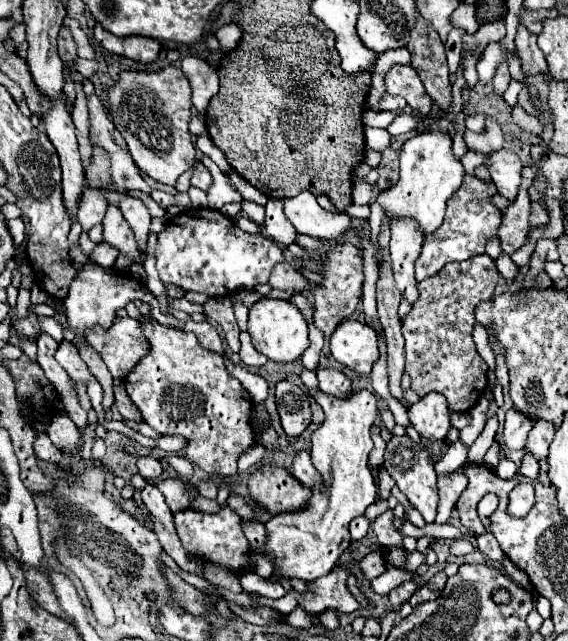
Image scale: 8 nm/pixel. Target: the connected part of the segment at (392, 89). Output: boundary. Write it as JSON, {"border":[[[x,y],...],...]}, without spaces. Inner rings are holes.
{"border":[[[394,65],[386,75],[386,91],[390,95],[400,95],[412,107],[414,115],[426,117],[432,109],[432,99],[428,97],[418,73],[412,65]]]}

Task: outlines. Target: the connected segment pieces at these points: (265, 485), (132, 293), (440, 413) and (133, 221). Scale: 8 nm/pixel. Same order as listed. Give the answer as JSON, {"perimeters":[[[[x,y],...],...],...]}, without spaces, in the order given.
{"perimeters":[[[[266,463],[248,479],[248,491],[256,503],[272,515],[302,509],[310,499],[310,489],[300,485],[282,465]]],[[[88,261],[86,265],[82,265],[82,269],[76,273],[76,277],[74,277],[74,281],[72,281],[70,289],[68,289],[68,297],[66,297],[66,301],[64,301],[66,315],[68,315],[68,325],[70,325],[70,329],[76,333],[78,339],[84,339],[84,329],[96,327],[96,325],[108,329],[108,327],[112,325],[114,317],[116,317],[116,309],[124,307],[126,303],[130,303],[130,301],[134,301],[134,299],[142,299],[144,303],[148,303],[152,317],[154,317],[160,325],[174,327],[174,329],[182,329],[182,331],[194,331],[202,347],[206,347],[206,349],[210,349],[210,351],[222,355],[222,351],[224,351],[224,349],[222,349],[222,341],[220,341],[220,335],[218,335],[218,331],[216,331],[214,325],[210,325],[208,321],[204,321],[204,323],[194,323],[192,319],[180,321],[180,319],[172,317],[170,313],[168,313],[168,315],[162,313],[162,309],[160,309],[156,297],[148,291],[148,287],[146,287],[144,283],[136,281],[130,273],[108,271],[108,269],[100,267],[100,265],[96,265],[94,261]]],[[[428,393],[408,409],[408,417],[412,427],[422,437],[430,441],[446,439],[446,433],[450,429],[450,419],[448,419],[448,403],[444,395]]],[[[122,197],[120,203],[118,203],[124,219],[130,223],[130,227],[134,229],[134,235],[136,235],[136,241],[138,245],[144,245],[146,239],[148,239],[148,227],[150,227],[150,213],[148,209],[144,207],[144,203],[136,197]]]]}

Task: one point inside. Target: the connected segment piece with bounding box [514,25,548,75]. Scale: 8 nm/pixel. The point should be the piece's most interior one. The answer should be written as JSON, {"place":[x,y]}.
{"place":[529,53]}

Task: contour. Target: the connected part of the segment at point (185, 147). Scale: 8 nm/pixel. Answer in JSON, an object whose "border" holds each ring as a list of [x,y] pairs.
{"border":[[[174,65],[152,73],[122,71],[120,79],[108,87],[112,123],[126,139],[134,163],[142,173],[164,185],[176,185],[176,179],[194,165],[196,147],[188,129],[192,109],[190,93],[188,77]]]}

